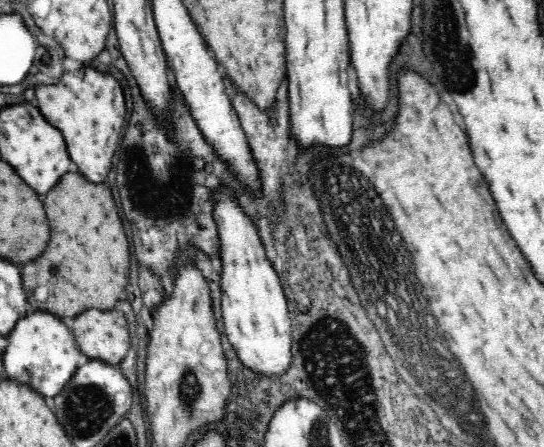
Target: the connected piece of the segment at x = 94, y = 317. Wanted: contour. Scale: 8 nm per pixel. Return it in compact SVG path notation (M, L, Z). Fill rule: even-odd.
M87 309L77 317L65 317L79 349L88 358L119 365L129 351L129 327L123 311Z

